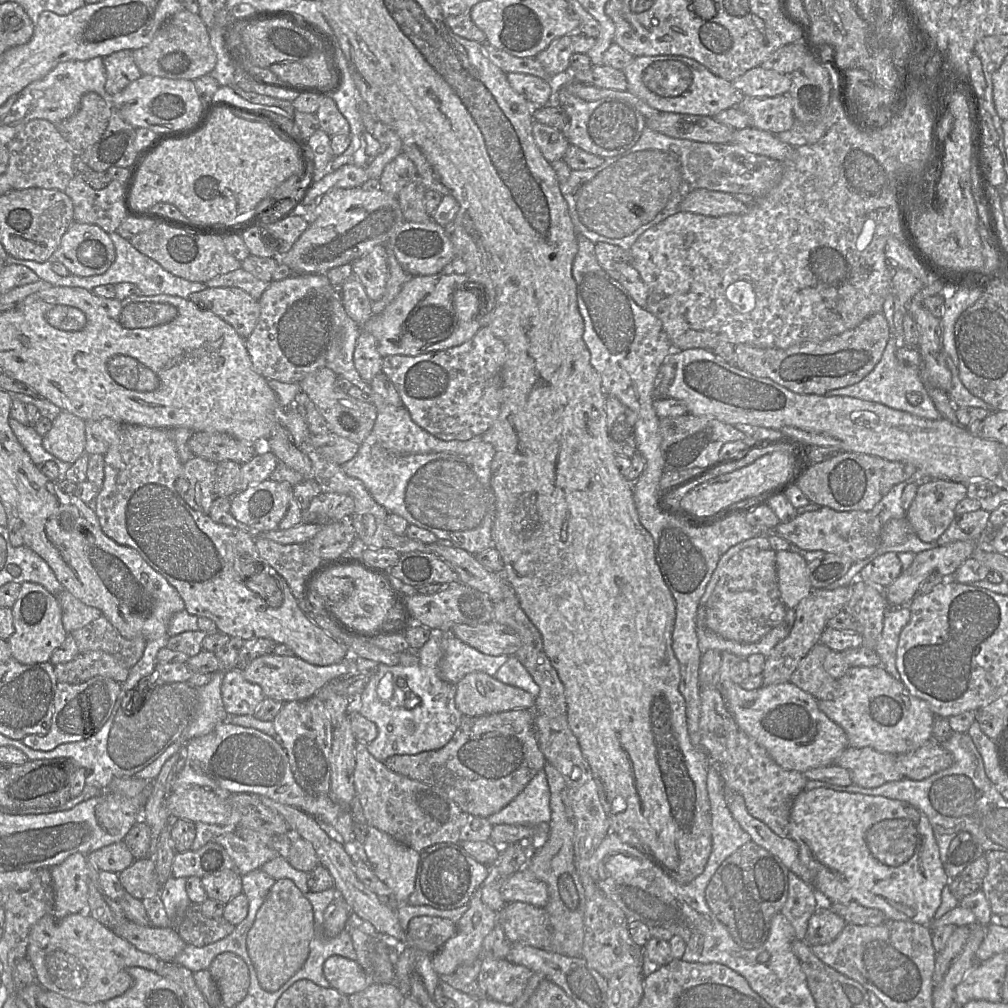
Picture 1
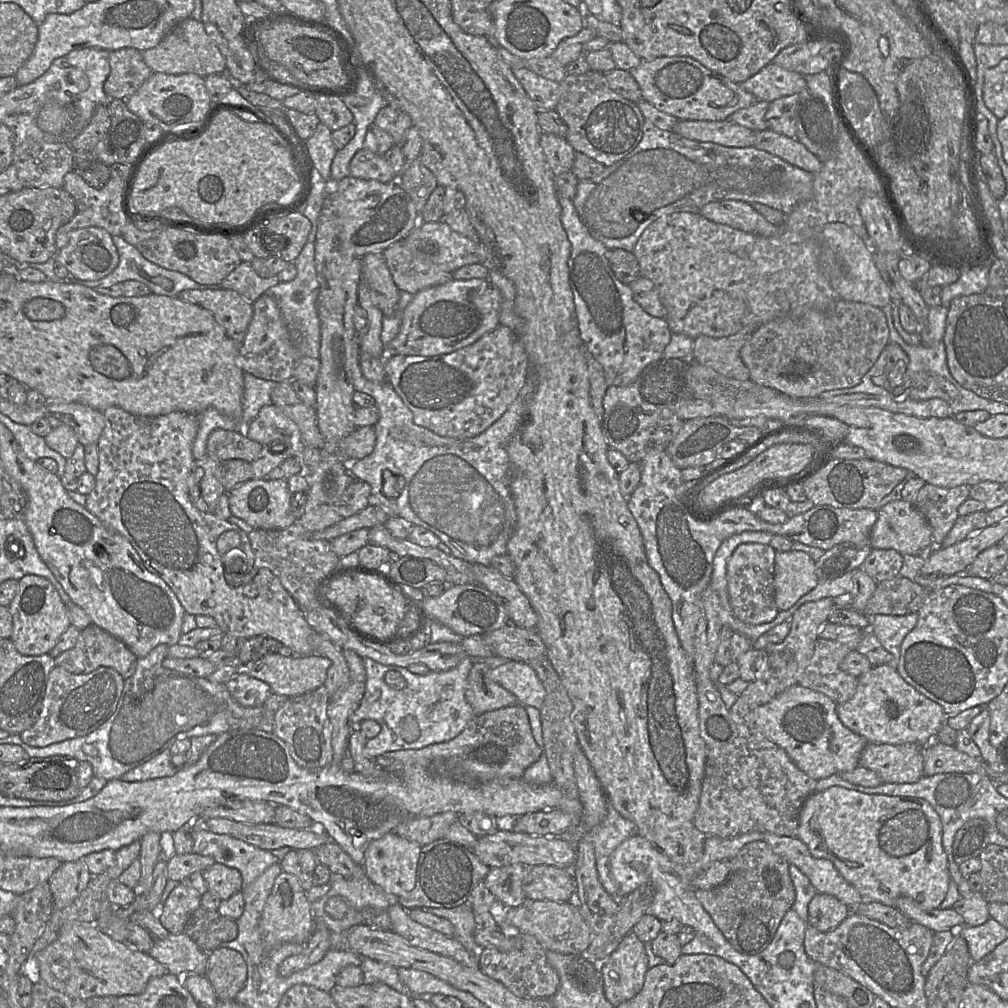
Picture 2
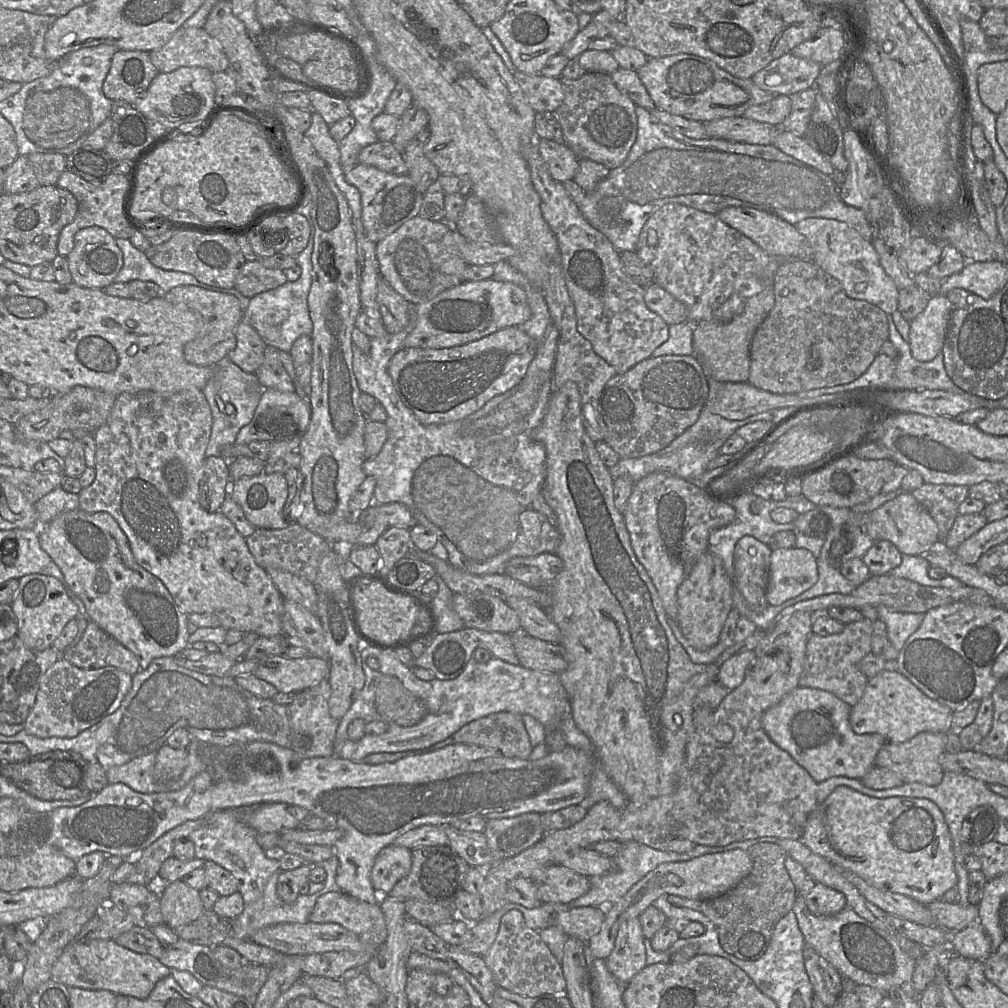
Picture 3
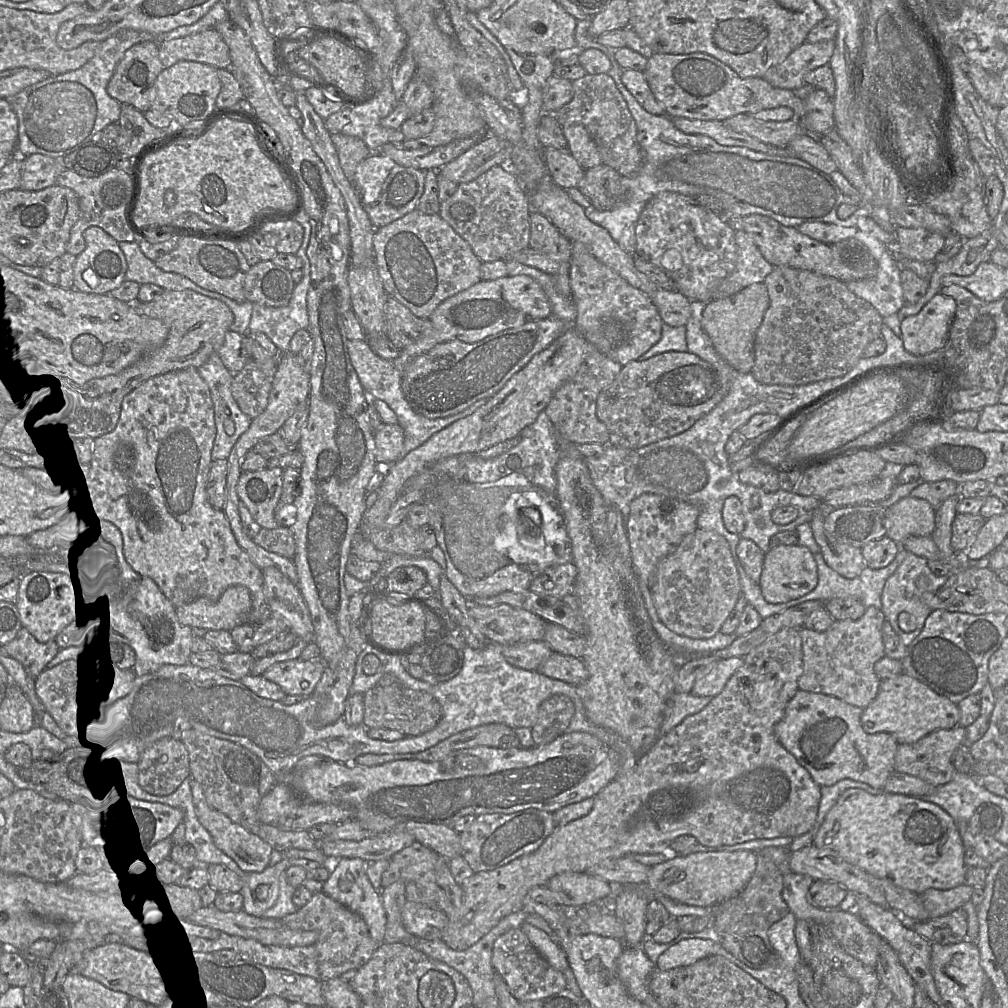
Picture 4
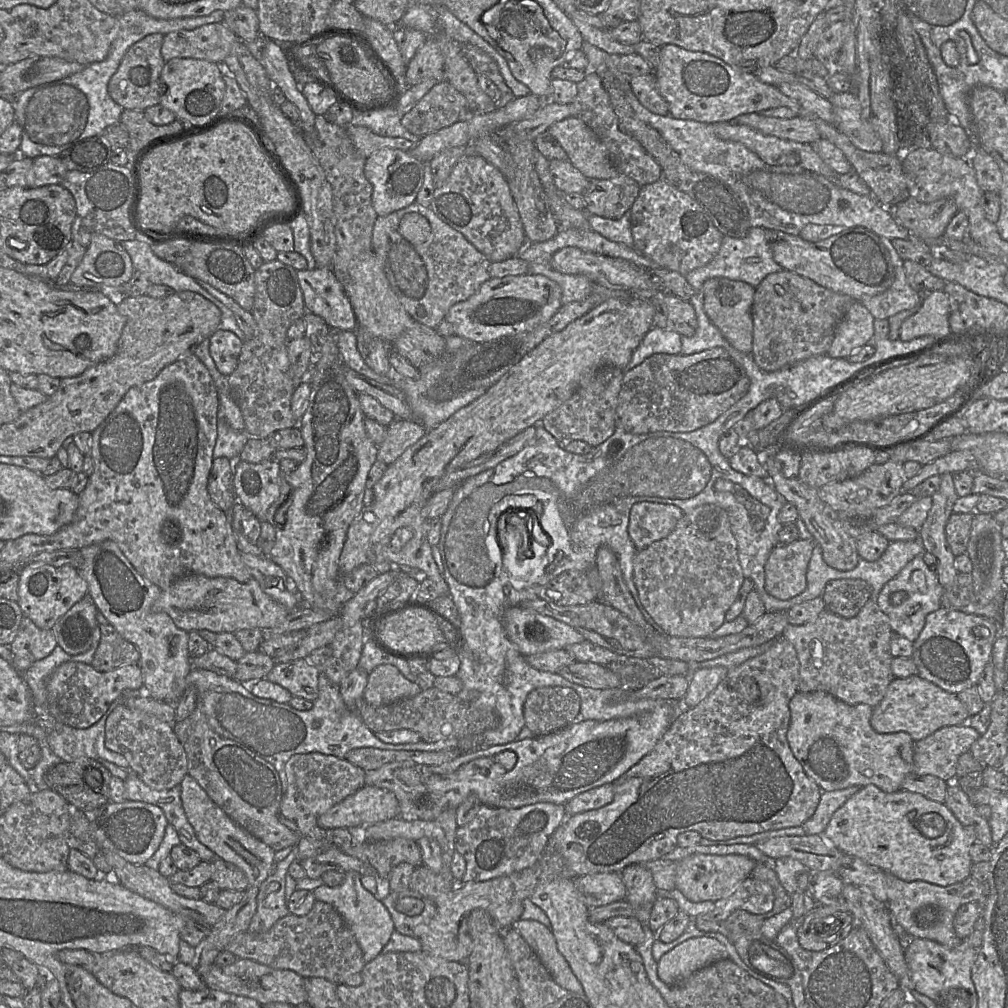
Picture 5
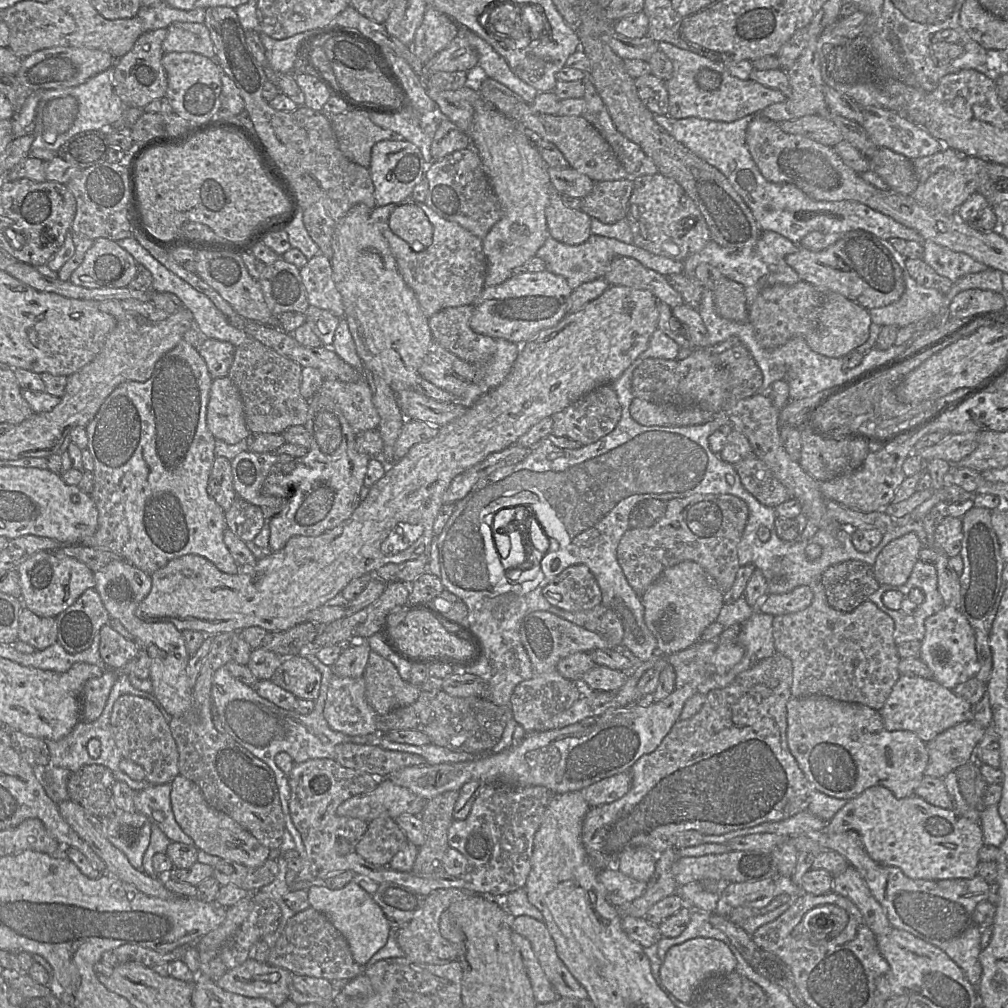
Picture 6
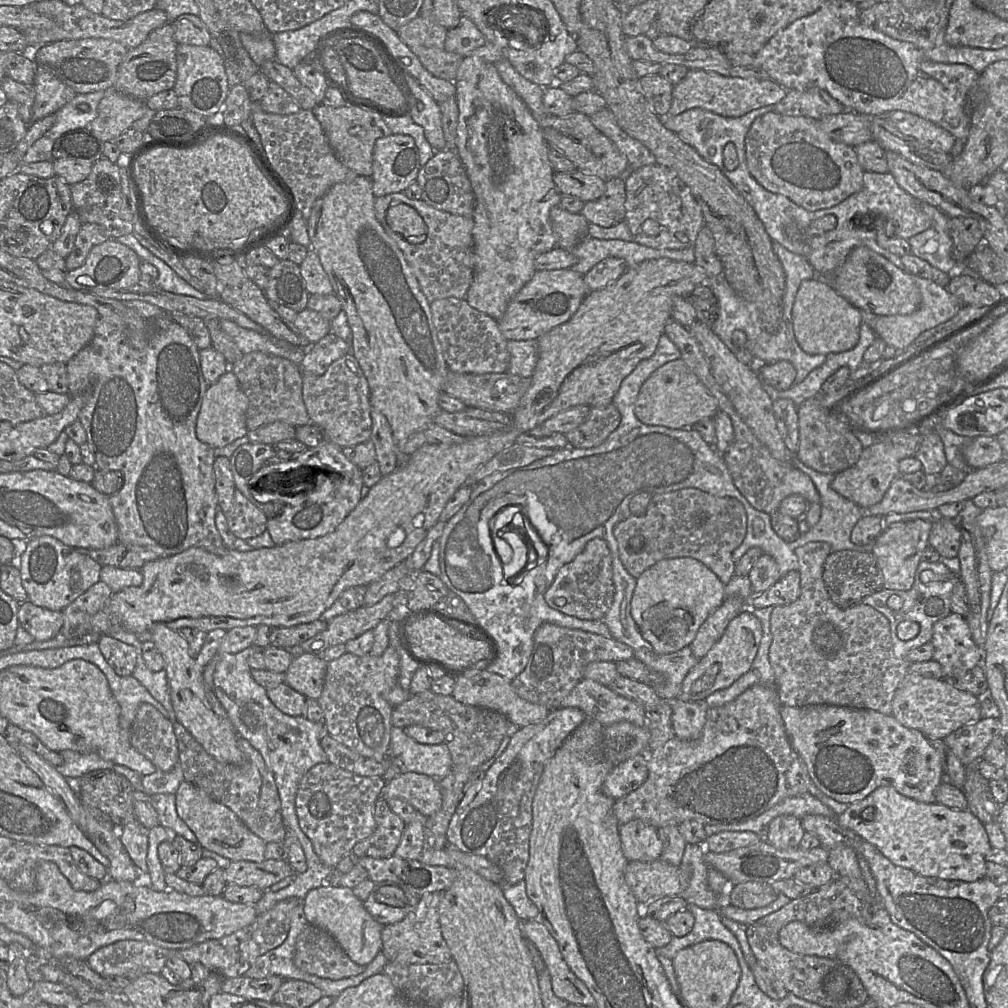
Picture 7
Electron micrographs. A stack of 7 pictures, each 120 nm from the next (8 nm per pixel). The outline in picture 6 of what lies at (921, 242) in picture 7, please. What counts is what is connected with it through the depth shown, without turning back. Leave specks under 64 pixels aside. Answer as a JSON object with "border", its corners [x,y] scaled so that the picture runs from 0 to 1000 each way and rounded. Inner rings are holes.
{"border":[[[916,238],[915,243],[915,257],[918,261],[945,281],[959,272],[970,271],[980,266],[957,251],[944,249],[925,239]]]}

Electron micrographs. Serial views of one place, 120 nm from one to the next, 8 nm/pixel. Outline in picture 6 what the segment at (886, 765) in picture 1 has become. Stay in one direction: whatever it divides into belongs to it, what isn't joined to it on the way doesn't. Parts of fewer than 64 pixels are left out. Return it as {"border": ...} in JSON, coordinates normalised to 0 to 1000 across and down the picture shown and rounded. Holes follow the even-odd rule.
{"border":[[[965,715],[951,717],[919,737],[922,749],[918,769],[936,773],[967,752],[967,744],[978,722]]]}

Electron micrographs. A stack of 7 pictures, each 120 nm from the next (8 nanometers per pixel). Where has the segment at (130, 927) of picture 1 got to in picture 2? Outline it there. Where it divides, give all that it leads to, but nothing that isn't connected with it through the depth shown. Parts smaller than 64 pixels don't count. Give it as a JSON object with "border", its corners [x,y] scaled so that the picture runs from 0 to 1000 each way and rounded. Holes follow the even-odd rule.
{"border":[[[184,926],[168,927],[164,932],[155,932],[152,939],[147,943],[147,947],[162,956],[166,963],[177,971],[187,966],[203,967],[204,964],[206,945],[199,942]]]}

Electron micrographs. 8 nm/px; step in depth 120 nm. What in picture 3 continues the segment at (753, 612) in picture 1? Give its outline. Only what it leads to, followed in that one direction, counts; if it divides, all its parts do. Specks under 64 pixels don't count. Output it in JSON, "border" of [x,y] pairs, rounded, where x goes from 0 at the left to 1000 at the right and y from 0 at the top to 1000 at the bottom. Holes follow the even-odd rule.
{"border":[[[737,532],[729,541],[728,566],[731,582],[749,607],[762,602],[760,586],[766,546],[746,532]]]}

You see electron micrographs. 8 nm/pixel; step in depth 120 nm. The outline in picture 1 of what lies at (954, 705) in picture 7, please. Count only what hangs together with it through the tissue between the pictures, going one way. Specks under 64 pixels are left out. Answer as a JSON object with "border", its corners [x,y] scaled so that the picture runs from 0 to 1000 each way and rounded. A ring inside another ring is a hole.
{"border":[[[875,660],[872,661],[865,661],[865,662],[842,662],[840,667],[833,673],[830,674],[830,683],[828,685],[828,692],[824,694],[812,694],[812,701],[813,703],[826,716],[831,718],[836,722],[838,725],[842,741],[847,742],[856,742],[856,741],[863,741],[875,747],[883,747],[887,749],[898,748],[904,745],[907,745],[925,733],[925,720],[927,716],[928,709],[922,702],[922,699],[919,695],[906,690],[899,681],[896,679],[894,675],[888,674],[884,671]]]}

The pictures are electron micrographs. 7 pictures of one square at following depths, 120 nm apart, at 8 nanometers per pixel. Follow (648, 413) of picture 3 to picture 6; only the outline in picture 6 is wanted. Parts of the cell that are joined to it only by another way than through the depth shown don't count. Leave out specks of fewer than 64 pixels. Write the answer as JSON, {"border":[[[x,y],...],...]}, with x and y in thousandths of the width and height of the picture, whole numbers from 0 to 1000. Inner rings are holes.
{"border":[[[730,333],[719,339],[699,345],[689,345],[688,350],[677,356],[661,357],[643,355],[628,369],[626,387],[629,395],[645,399],[670,400],[676,403],[690,404],[707,412],[719,407],[722,396],[739,396],[751,391],[757,380],[757,372],[740,343]]]}

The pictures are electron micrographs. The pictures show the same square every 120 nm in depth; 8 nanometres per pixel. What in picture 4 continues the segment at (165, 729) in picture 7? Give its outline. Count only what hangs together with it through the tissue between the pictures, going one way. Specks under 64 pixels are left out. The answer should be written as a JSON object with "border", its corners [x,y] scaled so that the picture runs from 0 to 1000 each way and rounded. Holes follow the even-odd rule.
{"border":[[[162,731],[149,738],[143,745],[141,775],[153,788],[172,787],[188,769],[188,748],[180,734]]]}

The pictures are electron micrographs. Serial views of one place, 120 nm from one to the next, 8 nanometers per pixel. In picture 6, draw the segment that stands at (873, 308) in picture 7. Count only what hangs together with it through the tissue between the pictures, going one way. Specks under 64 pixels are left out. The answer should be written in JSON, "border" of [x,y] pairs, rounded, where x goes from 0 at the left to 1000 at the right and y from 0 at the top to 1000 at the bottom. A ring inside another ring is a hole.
{"border":[[[854,227],[841,229],[837,231],[827,242],[814,249],[804,249],[795,245],[794,242],[792,243],[793,243],[792,249],[780,254],[779,256],[780,261],[791,270],[791,272],[793,273],[796,279],[805,282],[814,291],[828,290],[834,292],[835,294],[846,299],[847,301],[859,306],[860,308],[863,308],[866,306],[877,305],[891,299],[898,289],[898,279],[893,264],[889,261],[889,259],[887,258],[884,251],[880,248],[880,246],[876,244],[876,238],[869,235],[863,230]]]}

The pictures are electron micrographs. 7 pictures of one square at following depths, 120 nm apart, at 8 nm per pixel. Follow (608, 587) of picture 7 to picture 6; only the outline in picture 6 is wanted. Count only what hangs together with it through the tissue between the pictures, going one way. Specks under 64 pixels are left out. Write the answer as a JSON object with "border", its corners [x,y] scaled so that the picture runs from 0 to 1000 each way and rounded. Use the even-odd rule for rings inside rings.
{"border":[[[582,562],[562,563],[539,584],[542,596],[555,604],[573,607],[598,597],[595,582]]]}

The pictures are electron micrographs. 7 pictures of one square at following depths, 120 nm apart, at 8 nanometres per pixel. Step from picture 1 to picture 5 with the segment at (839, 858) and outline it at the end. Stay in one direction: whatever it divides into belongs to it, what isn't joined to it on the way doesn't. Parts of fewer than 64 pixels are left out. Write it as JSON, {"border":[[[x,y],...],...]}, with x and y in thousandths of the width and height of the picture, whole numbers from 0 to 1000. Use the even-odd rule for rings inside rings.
{"border":[[[862,778],[845,789],[827,806],[815,827],[818,833],[836,847],[853,851],[898,875],[919,874],[931,879],[940,879],[963,869],[965,857],[962,841],[967,831],[946,810],[938,797],[931,797],[918,790],[898,784],[879,787]]]}

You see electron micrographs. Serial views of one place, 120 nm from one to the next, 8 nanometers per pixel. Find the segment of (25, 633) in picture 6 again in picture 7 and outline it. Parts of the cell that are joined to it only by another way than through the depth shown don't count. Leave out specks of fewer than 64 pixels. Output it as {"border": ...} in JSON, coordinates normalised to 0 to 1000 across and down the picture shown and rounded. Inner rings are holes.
{"border":[[[27,595],[19,600],[18,616],[34,635],[47,636],[60,626],[63,609],[36,601]]]}

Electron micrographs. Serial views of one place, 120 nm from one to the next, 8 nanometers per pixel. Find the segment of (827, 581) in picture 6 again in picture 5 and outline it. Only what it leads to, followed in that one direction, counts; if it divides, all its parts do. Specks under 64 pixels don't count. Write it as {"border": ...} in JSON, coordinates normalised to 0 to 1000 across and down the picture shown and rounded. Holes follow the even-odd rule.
{"border":[[[830,574],[819,579],[814,592],[819,605],[845,613],[865,593],[865,582],[853,574]]]}

